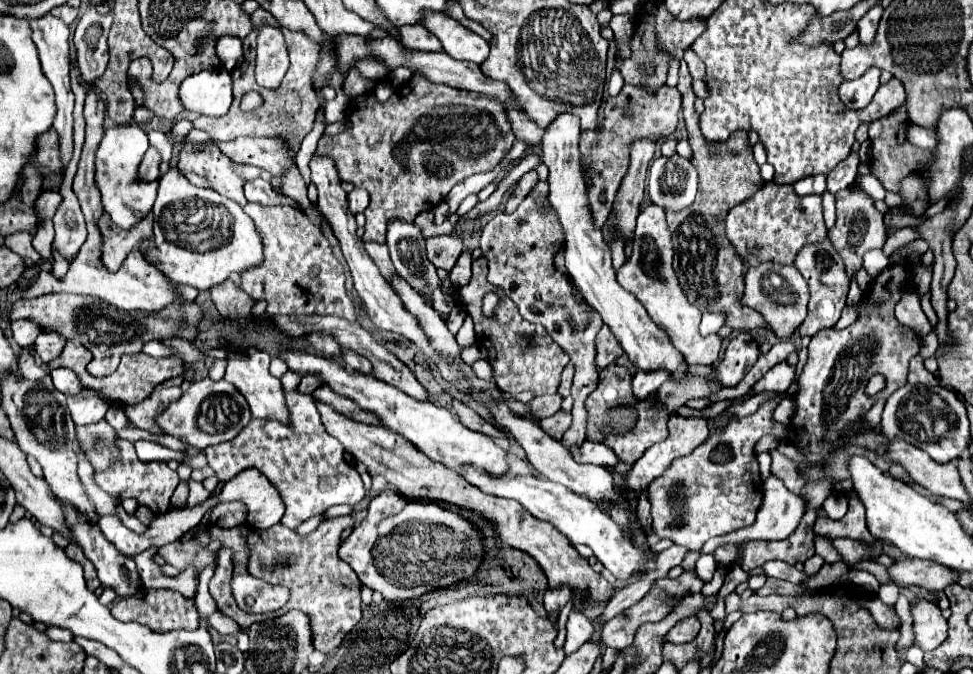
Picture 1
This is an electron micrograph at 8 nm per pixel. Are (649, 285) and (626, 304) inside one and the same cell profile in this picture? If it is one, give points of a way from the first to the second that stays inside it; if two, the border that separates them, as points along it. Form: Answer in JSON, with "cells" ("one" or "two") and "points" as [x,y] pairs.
{"cells":"two","points":[[616,270],[616,278],[619,285],[639,299],[647,310],[649,317],[653,320],[653,323],[663,329],[664,334],[670,335],[671,339]]}

